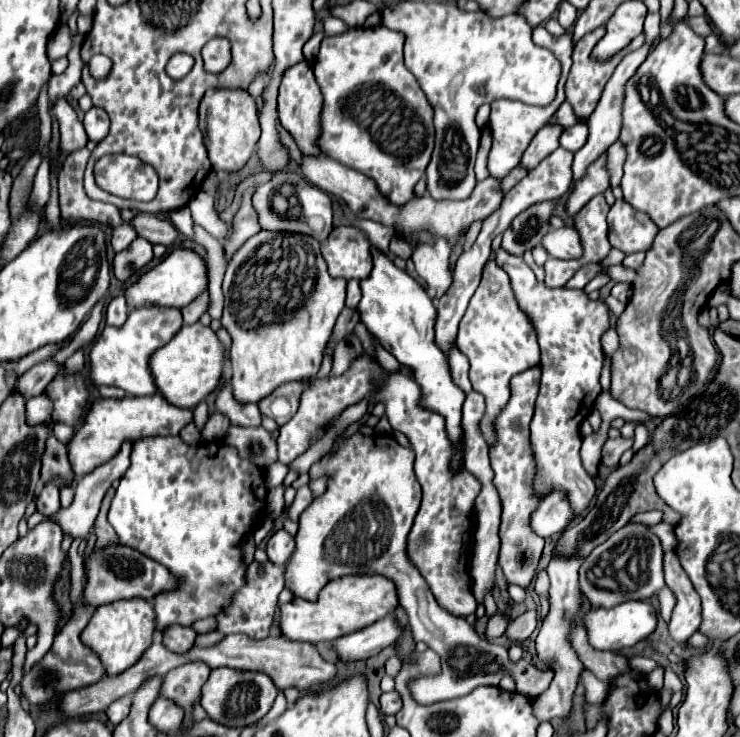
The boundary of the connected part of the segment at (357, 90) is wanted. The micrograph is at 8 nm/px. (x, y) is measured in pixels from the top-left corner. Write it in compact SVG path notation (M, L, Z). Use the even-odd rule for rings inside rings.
M384 26L350 28L346 34L326 36L314 62L324 96L320 148L328 158L376 180L378 190L398 206L414 198L414 186L434 148L432 106L404 66L404 40L402 32Z

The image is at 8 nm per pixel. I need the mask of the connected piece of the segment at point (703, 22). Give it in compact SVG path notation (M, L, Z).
M686 16L685 18L683 18L683 20L690 25L692 30L696 34L702 37L706 37L713 32L713 27L710 24L710 21L708 20L707 16L699 16L699 17Z

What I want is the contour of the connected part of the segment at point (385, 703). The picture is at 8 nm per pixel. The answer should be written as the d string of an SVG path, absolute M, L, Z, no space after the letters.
M396 690L386 692L386 694L380 696L380 710L382 710L384 716L396 714L400 708L402 708L402 700L400 700L400 694Z

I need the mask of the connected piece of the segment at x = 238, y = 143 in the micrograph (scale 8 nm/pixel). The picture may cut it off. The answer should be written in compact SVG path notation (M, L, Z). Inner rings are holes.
M208 90L200 104L200 130L204 134L212 168L216 172L236 172L248 162L260 138L256 102L246 90Z

